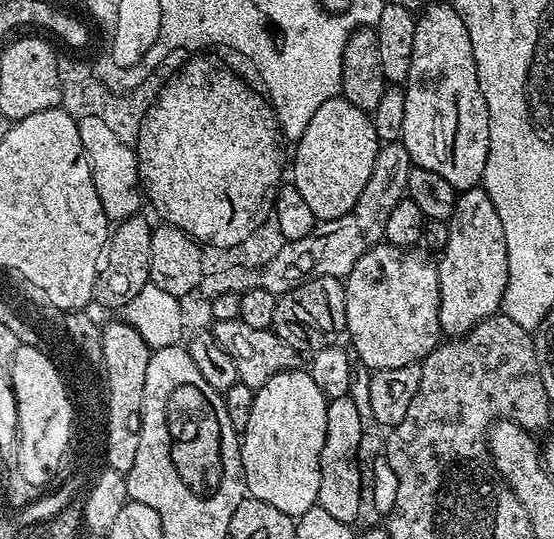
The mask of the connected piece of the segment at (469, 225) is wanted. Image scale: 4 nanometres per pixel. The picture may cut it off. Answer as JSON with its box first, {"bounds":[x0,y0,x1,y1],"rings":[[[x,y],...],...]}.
{"bounds":[437,188,508,336],"rings":[[[481,188],[472,190],[463,190],[458,195],[454,211],[448,223],[448,244],[440,251],[440,257],[437,259],[438,267],[438,287],[440,288],[440,324],[442,325],[442,333],[446,336],[461,336],[467,334],[468,331],[484,321],[488,316],[499,313],[502,309],[502,297],[504,290],[508,284],[508,248],[504,244],[504,224],[500,224],[500,215],[496,212],[496,204],[492,204],[492,200],[488,196],[488,192]]]}

